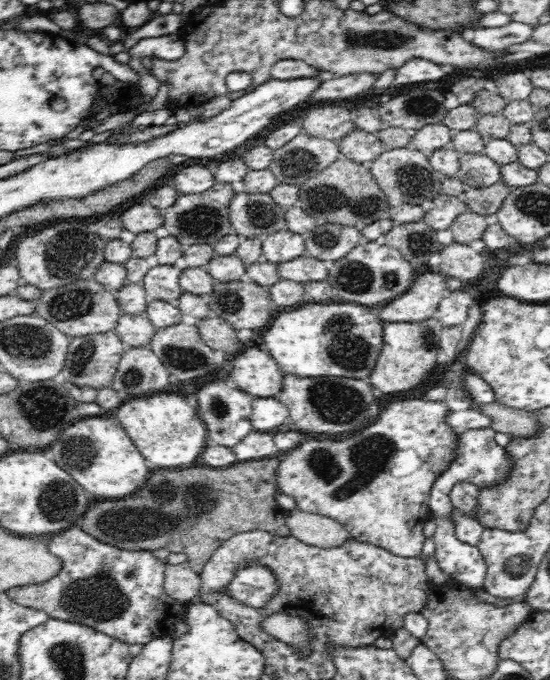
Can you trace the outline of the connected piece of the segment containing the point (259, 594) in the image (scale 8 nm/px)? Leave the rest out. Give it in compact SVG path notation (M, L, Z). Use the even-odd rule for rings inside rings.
M258 561L240 567L232 582L226 586L227 595L250 608L264 608L266 602L279 590L272 569Z

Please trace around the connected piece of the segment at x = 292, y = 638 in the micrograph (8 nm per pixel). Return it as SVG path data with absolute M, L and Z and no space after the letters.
M274 613L264 617L261 629L274 638L293 646L301 656L310 656L310 625L302 617L292 616L288 613Z

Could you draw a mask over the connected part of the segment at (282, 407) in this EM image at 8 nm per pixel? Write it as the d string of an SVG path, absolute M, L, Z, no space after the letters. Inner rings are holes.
M255 397L252 402L251 423L254 430L260 432L272 432L278 426L288 422L288 407L275 397Z

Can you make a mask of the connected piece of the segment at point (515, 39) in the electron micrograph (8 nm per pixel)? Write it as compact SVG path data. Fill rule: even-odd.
M512 22L503 27L497 28L478 28L472 32L462 32L461 36L468 43L497 52L506 51L512 44L522 44L532 38L534 26L522 22Z

